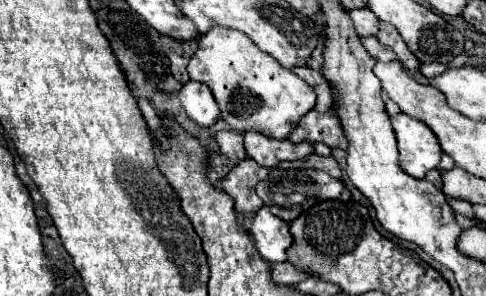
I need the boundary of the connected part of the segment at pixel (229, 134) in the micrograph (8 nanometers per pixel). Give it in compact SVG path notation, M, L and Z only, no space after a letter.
M222 130L216 136L220 152L230 158L232 162L242 162L246 158L246 150L244 150L244 136L232 130Z

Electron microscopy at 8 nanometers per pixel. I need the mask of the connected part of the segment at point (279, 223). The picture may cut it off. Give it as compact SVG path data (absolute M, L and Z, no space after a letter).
M262 206L252 222L252 238L260 256L268 262L286 262L286 248L292 244L290 226Z

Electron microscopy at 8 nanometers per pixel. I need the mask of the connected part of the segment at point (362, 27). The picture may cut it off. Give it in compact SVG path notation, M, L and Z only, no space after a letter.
M358 8L358 10L350 10L350 18L356 24L356 32L360 36L376 36L378 30L378 18L372 14L370 8Z

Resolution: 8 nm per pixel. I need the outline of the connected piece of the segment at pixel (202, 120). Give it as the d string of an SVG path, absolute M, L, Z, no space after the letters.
M186 82L178 94L186 114L190 120L194 120L200 126L212 126L220 118L220 108L216 106L216 100L212 98L212 92L208 86L200 82Z

